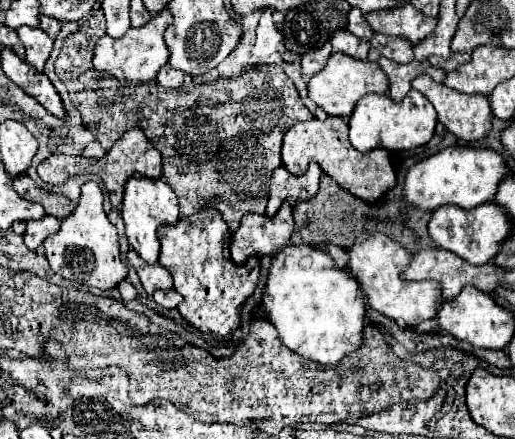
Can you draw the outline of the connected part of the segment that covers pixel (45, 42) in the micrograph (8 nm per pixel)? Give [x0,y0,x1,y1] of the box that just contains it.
[16,26,54,72]

